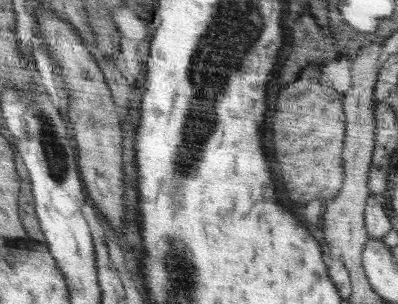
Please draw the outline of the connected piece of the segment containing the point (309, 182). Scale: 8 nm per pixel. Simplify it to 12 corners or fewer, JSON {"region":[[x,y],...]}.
{"region":[[307,66],[274,104],[284,194],[327,204],[345,179],[344,95]]}

